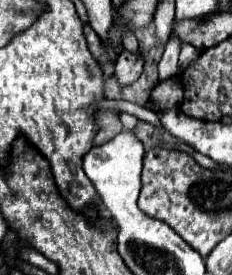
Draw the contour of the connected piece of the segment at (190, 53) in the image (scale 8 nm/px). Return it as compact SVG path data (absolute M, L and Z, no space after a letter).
M184 43L184 45L182 45L182 49L180 49L180 57L182 57L182 65L180 65L180 69L188 67L188 65L190 65L190 61L192 61L192 59L196 59L198 55L200 55L200 49L196 49L196 47L192 47L192 45Z

